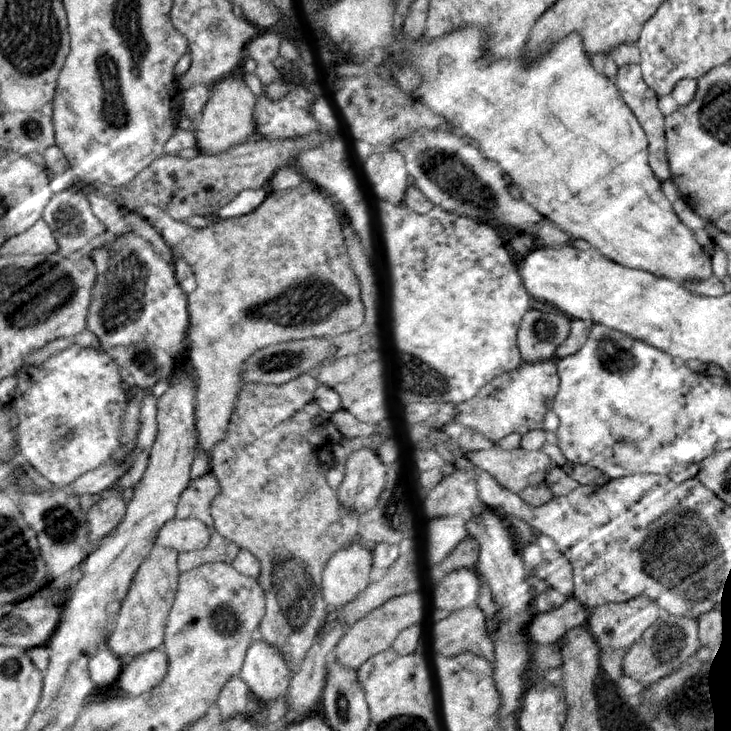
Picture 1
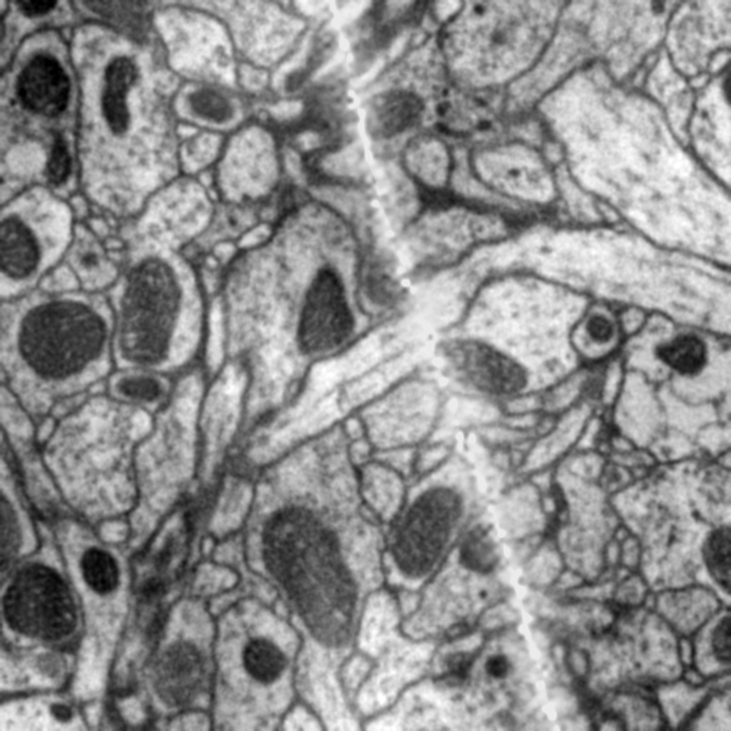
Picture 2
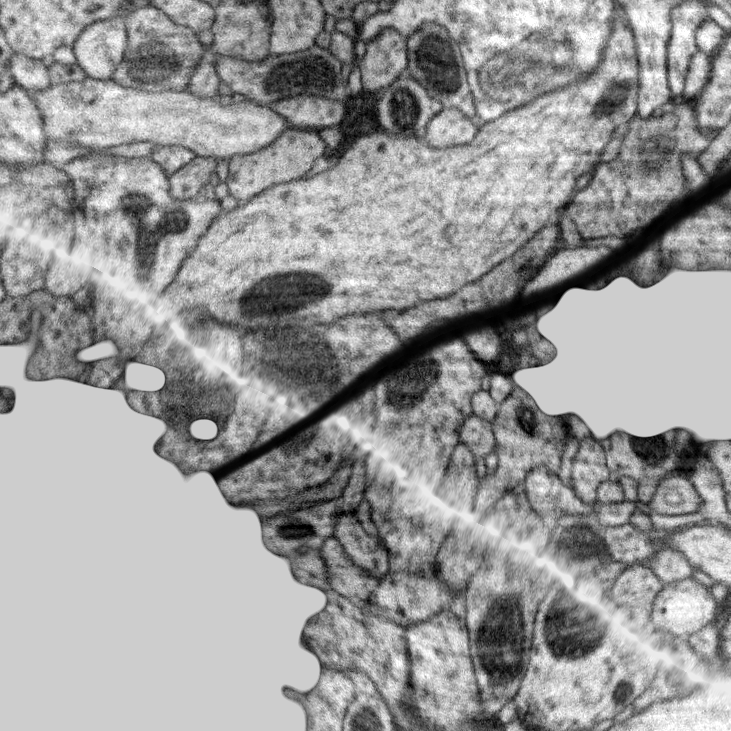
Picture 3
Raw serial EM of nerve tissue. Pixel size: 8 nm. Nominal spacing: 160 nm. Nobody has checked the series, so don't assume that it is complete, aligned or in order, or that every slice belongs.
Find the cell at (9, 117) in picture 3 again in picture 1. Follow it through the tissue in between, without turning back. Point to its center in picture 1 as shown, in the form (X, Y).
(4, 199)

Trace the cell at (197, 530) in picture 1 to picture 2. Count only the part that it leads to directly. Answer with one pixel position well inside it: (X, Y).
(207, 581)

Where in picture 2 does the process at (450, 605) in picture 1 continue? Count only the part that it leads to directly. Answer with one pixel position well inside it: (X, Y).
(542, 570)

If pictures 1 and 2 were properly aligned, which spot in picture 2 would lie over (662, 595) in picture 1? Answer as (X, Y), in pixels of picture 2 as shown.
(725, 579)

